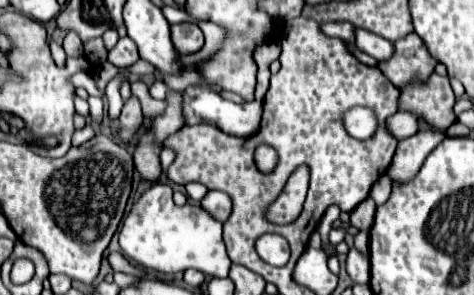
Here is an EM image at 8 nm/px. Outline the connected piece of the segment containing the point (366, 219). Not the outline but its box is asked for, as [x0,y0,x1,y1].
[352,198,376,230]

